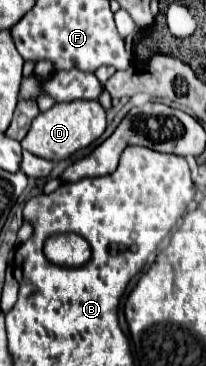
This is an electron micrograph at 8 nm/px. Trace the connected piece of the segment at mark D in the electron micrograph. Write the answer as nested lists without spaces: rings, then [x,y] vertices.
[[[74,100],[70,104],[54,104],[48,112],[40,112],[26,138],[22,140],[22,148],[32,152],[34,156],[46,160],[66,160],[76,150],[90,146],[96,138],[100,138],[106,130],[106,110],[100,106],[98,100]]]

